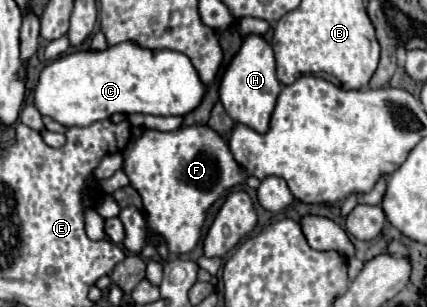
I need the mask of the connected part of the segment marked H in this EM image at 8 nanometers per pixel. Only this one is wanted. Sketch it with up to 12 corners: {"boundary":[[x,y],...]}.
{"boundary":[[244,39],[220,81],[234,123],[266,133],[282,83],[272,47]]}

